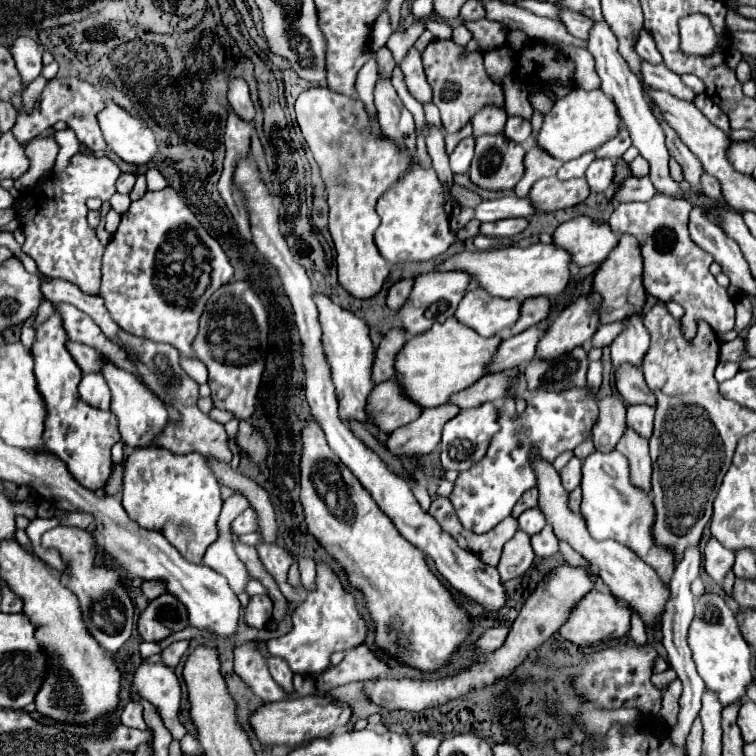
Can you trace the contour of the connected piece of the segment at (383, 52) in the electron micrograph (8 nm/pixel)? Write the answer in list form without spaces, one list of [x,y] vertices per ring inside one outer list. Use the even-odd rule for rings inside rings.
[[[386,46],[376,52],[376,62],[378,62],[380,80],[392,80],[392,70],[396,64],[394,64],[394,58]]]

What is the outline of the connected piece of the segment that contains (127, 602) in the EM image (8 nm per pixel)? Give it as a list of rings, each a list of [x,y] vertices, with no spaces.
[[[56,526],[56,528],[42,534],[42,546],[58,548],[62,552],[64,560],[68,562],[68,572],[70,572],[66,586],[80,600],[82,616],[84,616],[88,632],[98,640],[100,646],[104,646],[106,652],[116,654],[118,648],[130,638],[132,624],[134,624],[134,606],[132,606],[130,596],[122,588],[118,574],[112,568],[94,564],[92,538],[86,530]]]

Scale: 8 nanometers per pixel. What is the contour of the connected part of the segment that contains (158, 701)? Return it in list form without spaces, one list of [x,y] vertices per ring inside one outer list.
[[[150,662],[140,664],[134,672],[130,692],[150,702],[158,710],[164,726],[170,730],[174,740],[182,740],[186,736],[186,728],[178,720],[180,694],[182,694],[180,682],[172,668]]]

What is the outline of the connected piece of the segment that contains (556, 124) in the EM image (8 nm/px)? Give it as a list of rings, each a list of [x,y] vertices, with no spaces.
[[[576,88],[570,94],[556,100],[554,108],[548,112],[548,116],[544,116],[544,126],[536,138],[536,144],[546,148],[546,152],[550,152],[554,158],[568,162],[612,140],[620,132],[620,124],[622,120],[618,108],[610,96],[606,96],[602,90],[586,92]]]

